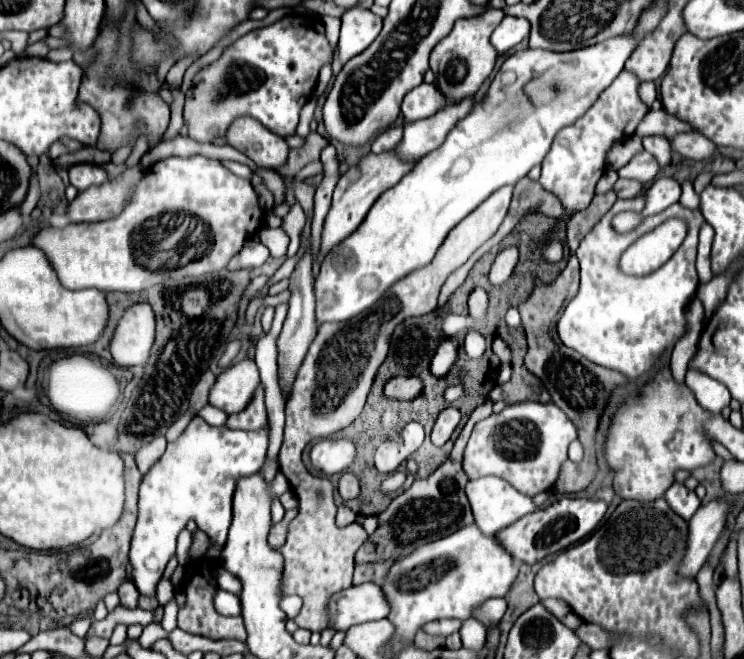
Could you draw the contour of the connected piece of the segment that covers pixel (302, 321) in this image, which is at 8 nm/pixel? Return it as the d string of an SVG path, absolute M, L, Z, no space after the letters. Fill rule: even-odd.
M308 238L308 248L304 252L304 256L298 260L292 276L290 276L290 308L288 308L288 316L284 320L282 332L276 338L276 348L278 348L278 376L280 376L280 388L282 388L282 396L284 400L290 400L292 396L292 384L296 380L296 372L302 366L302 360L308 352L310 342L316 336L316 318L314 318L314 276L312 276L312 248L310 248L310 238Z

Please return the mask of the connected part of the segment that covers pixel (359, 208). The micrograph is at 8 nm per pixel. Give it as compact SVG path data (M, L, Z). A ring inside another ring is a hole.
M384 152L384 154L368 154L360 160L358 166L350 168L346 174L342 174L340 182L336 184L334 190L334 198L332 198L332 206L330 212L324 220L324 228L322 228L322 242L320 242L320 252L318 252L318 264L322 264L322 260L326 258L326 254L340 244L344 238L348 238L366 218L368 210L372 208L372 204L376 202L376 198L386 192L388 188L392 188L394 184L400 182L400 178L404 174L408 174L408 170L412 170L410 164L404 164L400 160L396 160L396 156L392 152Z

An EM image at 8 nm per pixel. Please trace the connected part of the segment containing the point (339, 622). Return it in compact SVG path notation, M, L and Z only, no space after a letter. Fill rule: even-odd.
M374 582L350 586L330 600L330 626L336 630L348 630L362 622L388 618L390 606L382 592L382 586Z

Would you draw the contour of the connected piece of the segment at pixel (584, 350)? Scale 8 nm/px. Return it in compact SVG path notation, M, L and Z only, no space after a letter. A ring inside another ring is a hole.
M646 196L630 200L616 200L616 204L600 218L592 232L580 242L576 256L580 260L580 290L572 302L564 308L558 320L560 340L604 368L612 368L630 380L638 380L656 364L664 350L680 340L686 332L686 310L698 290L698 274L695 260L700 227L704 218L698 210L674 204L664 212L646 218L634 232L618 234L612 230L610 220L622 210L640 212L646 204ZM668 218L682 218L688 222L688 236L680 250L656 272L648 276L624 276L616 266L620 254L646 232L654 230Z

